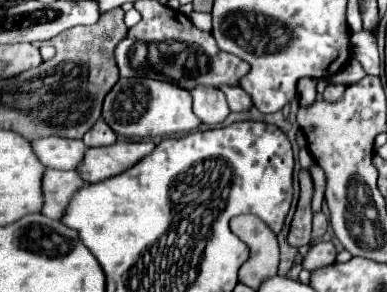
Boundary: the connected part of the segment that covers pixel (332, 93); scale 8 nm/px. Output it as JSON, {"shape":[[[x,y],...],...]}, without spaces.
{"shape":[[[330,83],[328,87],[326,87],[326,91],[324,91],[324,101],[330,101],[330,103],[336,103],[336,101],[340,101],[342,99],[342,95],[344,95],[344,85],[334,85],[334,83]]]}

